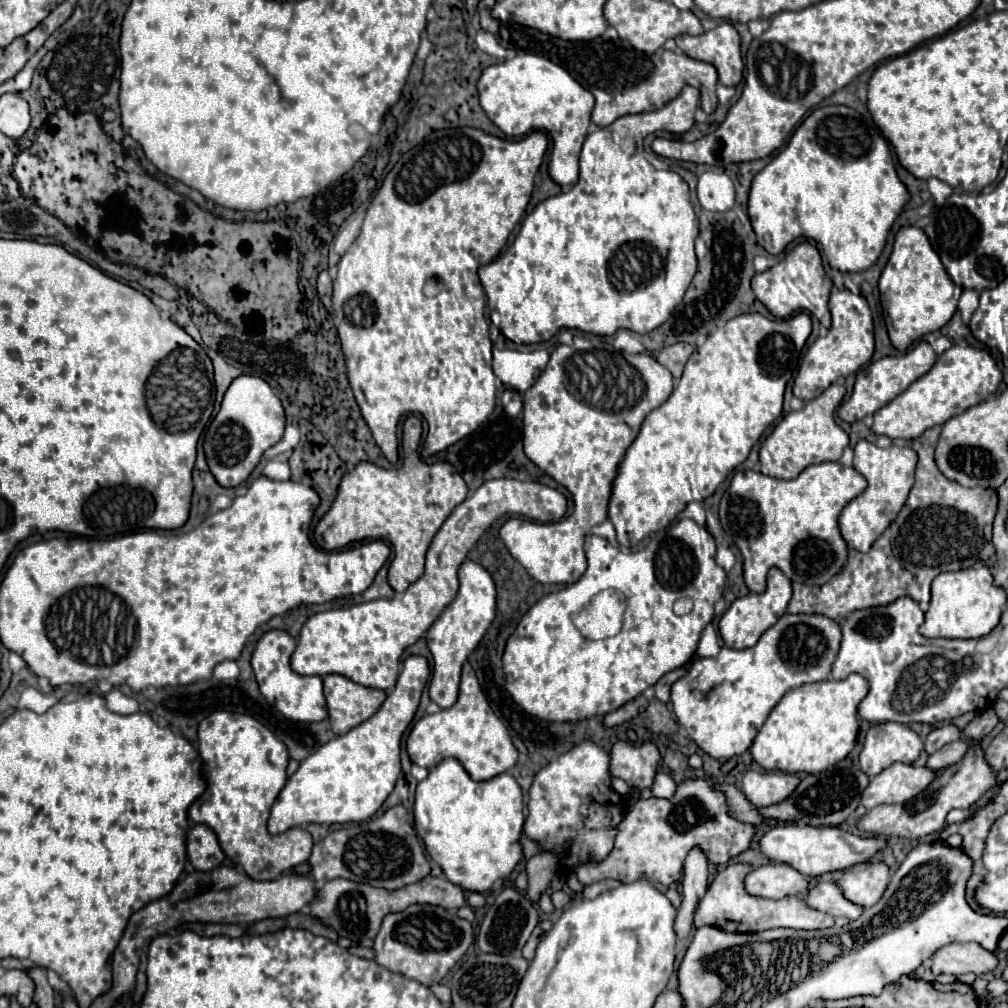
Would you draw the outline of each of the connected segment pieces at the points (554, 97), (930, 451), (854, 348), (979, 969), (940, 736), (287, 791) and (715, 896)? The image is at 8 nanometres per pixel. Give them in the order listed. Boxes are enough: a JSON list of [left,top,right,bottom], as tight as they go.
[[478,52,594,186],[788,426,998,620],[794,290,874,402],[932,942,998,976],[924,724,962,754],[268,656,428,834],[694,864,834,932]]

